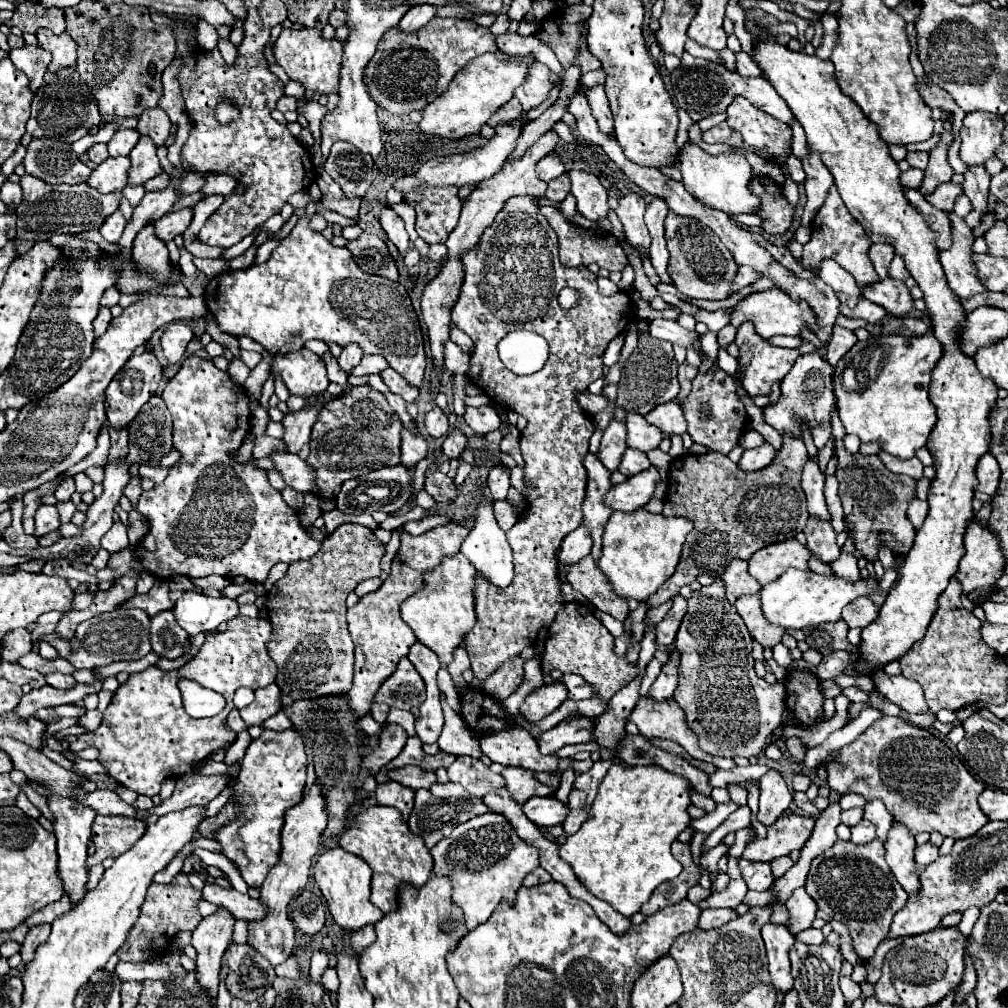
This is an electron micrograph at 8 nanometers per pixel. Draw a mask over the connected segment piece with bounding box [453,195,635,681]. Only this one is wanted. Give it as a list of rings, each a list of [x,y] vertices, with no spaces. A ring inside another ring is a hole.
[[[511,197],[507,201],[507,205],[499,211],[499,217],[495,217],[495,221],[485,229],[479,245],[475,249],[471,249],[467,255],[463,255],[463,267],[465,267],[465,281],[463,281],[463,291],[459,293],[459,301],[455,303],[455,309],[453,309],[453,323],[463,331],[467,333],[471,339],[473,339],[473,355],[471,355],[471,367],[469,367],[469,381],[473,385],[477,385],[483,393],[487,393],[491,397],[491,401],[495,405],[499,405],[501,409],[513,409],[517,411],[519,415],[523,415],[527,419],[527,427],[523,429],[521,433],[521,453],[523,453],[523,459],[525,459],[525,479],[529,479],[535,489],[533,489],[533,495],[529,495],[529,507],[519,515],[517,523],[507,531],[507,541],[513,549],[513,563],[515,563],[515,577],[511,581],[511,585],[507,589],[495,589],[493,585],[487,585],[487,581],[481,581],[481,577],[477,575],[477,585],[475,585],[475,611],[477,611],[477,623],[475,627],[471,629],[471,633],[465,637],[465,643],[467,643],[467,651],[469,651],[469,657],[471,657],[471,669],[475,673],[475,677],[479,681],[485,681],[491,673],[495,673],[505,661],[511,661],[515,657],[519,657],[519,653],[527,647],[527,645],[533,645],[535,639],[537,639],[537,629],[541,625],[549,625],[553,619],[555,619],[555,613],[559,611],[559,605],[563,603],[561,599],[561,593],[559,593],[559,585],[561,585],[561,579],[557,575],[557,553],[559,553],[559,545],[563,541],[563,537],[571,531],[575,531],[581,523],[583,523],[583,513],[581,513],[581,507],[583,507],[583,499],[585,499],[585,493],[587,493],[587,469],[583,465],[583,457],[589,453],[589,439],[595,431],[595,425],[589,417],[587,411],[583,411],[583,407],[577,403],[577,395],[587,391],[587,387],[597,381],[599,377],[603,377],[603,351],[607,349],[607,345],[617,337],[621,335],[627,325],[635,319],[635,311],[633,311],[633,303],[631,303],[631,297],[623,291],[617,291],[615,295],[611,297],[605,297],[599,293],[597,289],[597,275],[593,275],[587,267],[577,267],[577,269],[567,269],[559,263],[559,243],[557,243],[557,235],[555,231],[549,227],[549,223],[543,219],[543,215],[537,211],[537,203],[533,201],[533,197]],[[563,287],[573,287],[573,289],[579,289],[583,293],[583,305],[579,305],[579,309],[571,309],[571,313],[567,313],[565,309],[559,309],[559,303],[557,303],[557,295]],[[511,329],[527,329],[527,331],[533,331],[533,333],[539,333],[541,337],[545,337],[545,341],[549,343],[549,359],[545,363],[545,367],[537,373],[531,373],[531,375],[525,375],[525,377],[519,377],[511,371],[505,369],[505,365],[499,361],[499,355],[497,355],[497,343],[501,341],[501,337],[505,337]]]

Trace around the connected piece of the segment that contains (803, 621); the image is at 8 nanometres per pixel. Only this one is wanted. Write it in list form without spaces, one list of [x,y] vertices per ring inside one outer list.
[[[789,569],[777,581],[765,585],[761,589],[761,613],[771,625],[779,625],[783,629],[805,629],[829,621],[841,619],[841,609],[857,599],[867,597],[877,591],[877,581],[857,581],[847,583],[841,577],[823,577],[817,573],[803,573],[799,569]]]

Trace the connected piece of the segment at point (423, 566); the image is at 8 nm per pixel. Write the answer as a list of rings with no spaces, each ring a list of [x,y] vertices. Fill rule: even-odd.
[[[447,523],[443,527],[435,527],[427,533],[421,533],[417,537],[409,535],[407,531],[401,533],[401,547],[393,557],[391,573],[383,581],[383,585],[367,593],[359,599],[355,607],[347,611],[349,621],[349,633],[355,643],[355,677],[353,685],[349,689],[349,701],[357,717],[363,717],[369,713],[369,707],[373,703],[373,697],[379,689],[379,685],[397,669],[397,663],[401,657],[409,653],[409,647],[417,641],[415,633],[403,625],[401,619],[401,603],[415,595],[419,589],[423,589],[425,579],[423,575],[431,569],[435,569],[445,557],[453,557],[459,553],[459,547],[463,539],[469,535],[469,529],[461,523]]]

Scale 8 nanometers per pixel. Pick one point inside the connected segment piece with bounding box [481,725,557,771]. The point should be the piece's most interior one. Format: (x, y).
(515, 746)

